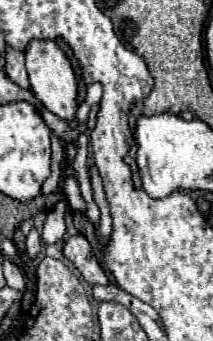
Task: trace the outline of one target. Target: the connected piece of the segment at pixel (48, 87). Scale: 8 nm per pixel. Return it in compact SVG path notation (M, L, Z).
M33 40L29 48L25 50L25 60L27 60L27 74L29 74L31 90L35 92L35 96L59 118L71 120L77 112L77 100L75 100L77 80L75 80L71 62L61 52L61 48L53 40Z

